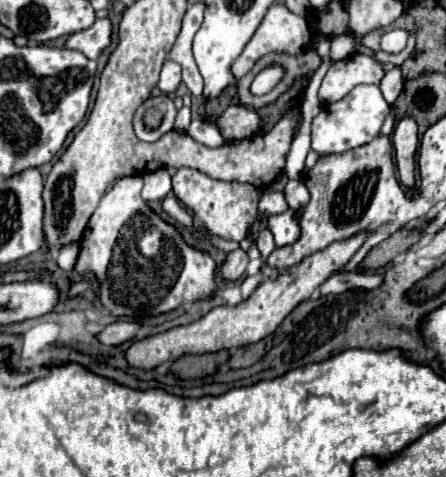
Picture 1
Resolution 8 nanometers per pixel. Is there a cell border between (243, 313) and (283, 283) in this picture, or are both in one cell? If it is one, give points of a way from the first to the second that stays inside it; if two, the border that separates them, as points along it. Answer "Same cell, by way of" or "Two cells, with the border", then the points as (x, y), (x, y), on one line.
Same cell, by way of (254, 302), (266, 302)

